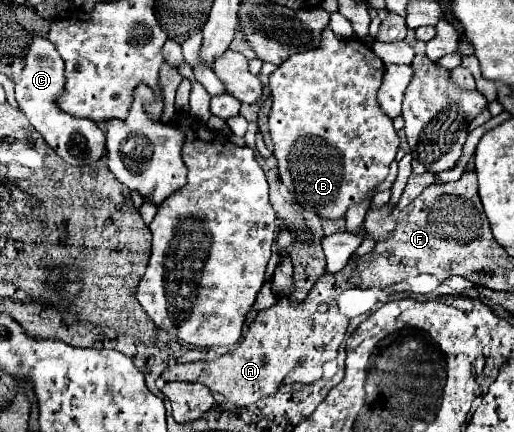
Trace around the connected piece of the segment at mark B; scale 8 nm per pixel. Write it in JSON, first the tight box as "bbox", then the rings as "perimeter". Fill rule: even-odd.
{"bbox":[269,27,399,219],"perimeter":[[[325,27],[325,31],[321,33],[321,45],[305,51],[305,53],[295,53],[291,55],[287,61],[283,61],[271,75],[269,75],[269,89],[271,89],[271,111],[269,111],[269,135],[273,141],[273,155],[279,161],[279,179],[281,183],[289,189],[289,193],[293,195],[295,203],[301,209],[309,209],[313,213],[317,213],[319,217],[325,219],[345,219],[347,209],[353,205],[363,203],[371,193],[375,193],[375,187],[379,183],[383,183],[389,175],[389,165],[395,159],[395,153],[399,149],[399,137],[397,131],[393,127],[393,121],[389,117],[385,117],[385,111],[379,107],[377,101],[377,93],[381,87],[381,77],[385,73],[385,65],[383,61],[373,53],[373,49],[363,41],[363,39],[337,39],[335,33]]]}

